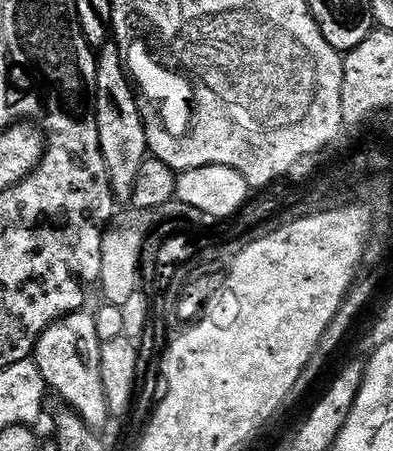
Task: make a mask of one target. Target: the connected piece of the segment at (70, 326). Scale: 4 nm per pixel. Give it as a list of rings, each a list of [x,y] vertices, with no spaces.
[[[87,311],[70,313],[47,327],[36,338],[33,358],[43,382],[59,393],[66,406],[78,413],[94,429],[111,421],[100,373],[100,347],[94,316]]]

